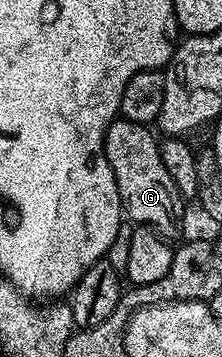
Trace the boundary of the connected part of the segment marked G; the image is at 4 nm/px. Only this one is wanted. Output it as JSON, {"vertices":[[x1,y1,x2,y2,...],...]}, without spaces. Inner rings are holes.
{"vertices":[[121,117,115,119,106,130,106,156,116,177,116,189,120,193,125,218,131,224,153,227,159,235,171,237,178,231,184,198,177,191,171,174,165,169,159,140,154,139,155,132,150,130,145,123]]}

